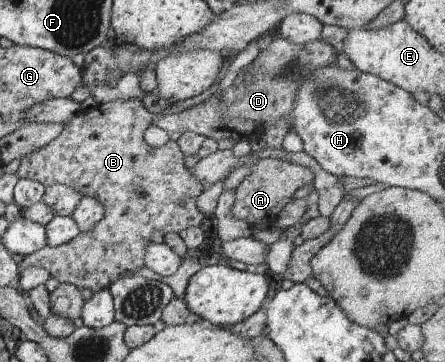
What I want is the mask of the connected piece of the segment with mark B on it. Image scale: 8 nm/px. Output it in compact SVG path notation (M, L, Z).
M117 99L107 103L99 103L99 106L96 108L81 110L79 114L75 114L69 122L64 124L63 132L61 132L55 140L51 140L47 146L43 146L41 150L31 152L31 154L27 154L27 156L23 156L23 158L21 158L20 167L16 173L20 179L33 179L34 181L41 182L41 184L45 187L49 187L54 184L70 186L71 188L79 191L83 197L87 196L96 198L105 207L105 214L103 220L99 222L99 224L95 224L95 228L93 228L90 232L79 234L73 238L73 240L59 246L53 247L45 245L41 250L24 256L23 260L17 264L20 272L23 272L25 268L29 267L43 267L50 272L51 277L59 280L60 284L69 283L73 286L77 286L77 288L80 288L81 290L89 288L89 290L96 293L104 288L109 289L117 279L133 275L135 271L138 271L143 268L143 266L146 266L145 252L147 252L147 247L152 243L151 236L153 236L155 232L161 232L164 235L169 234L169 232L180 234L183 230L187 230L191 227L199 227L201 225L205 214L197 208L197 198L199 198L199 195L204 191L204 188L201 186L201 182L199 182L199 180L197 180L197 178L191 174L191 171L183 164L184 154L181 148L179 148L177 141L170 140L162 147L157 148L153 148L143 141L143 132L145 132L149 125L152 124L151 122L153 118L154 115L145 108L143 102L140 100Z

